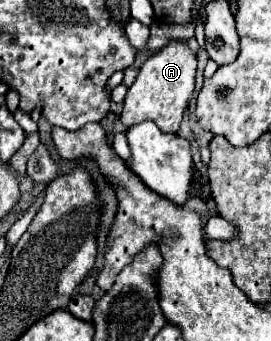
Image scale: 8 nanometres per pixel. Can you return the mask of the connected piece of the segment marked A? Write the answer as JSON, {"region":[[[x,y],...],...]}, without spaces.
{"region":[[[171,40],[165,48],[161,48],[155,56],[147,58],[147,62],[143,64],[137,80],[125,94],[123,112],[119,120],[127,128],[131,128],[133,124],[139,124],[141,120],[153,120],[161,128],[161,132],[175,134],[179,130],[183,112],[187,110],[193,98],[195,70],[197,70],[197,58],[189,50],[187,42]]]}

